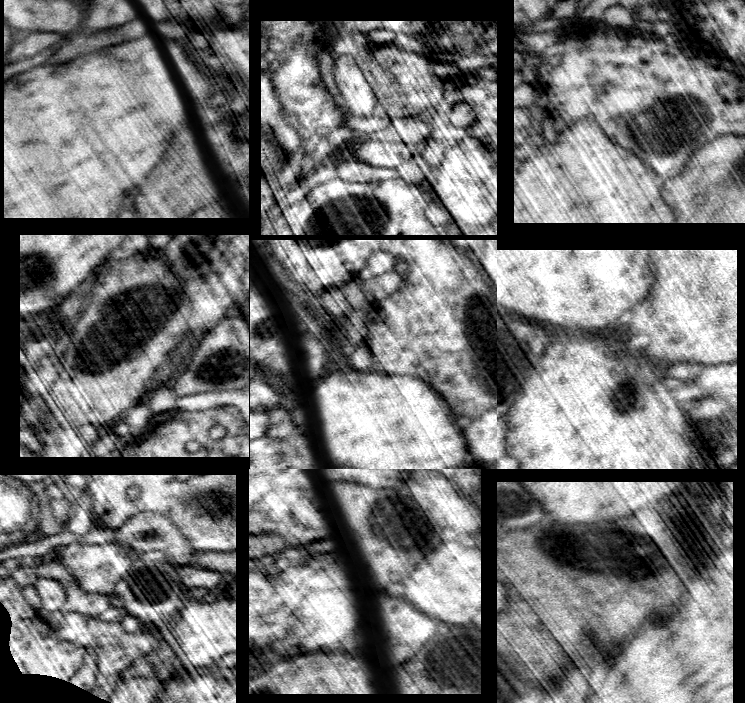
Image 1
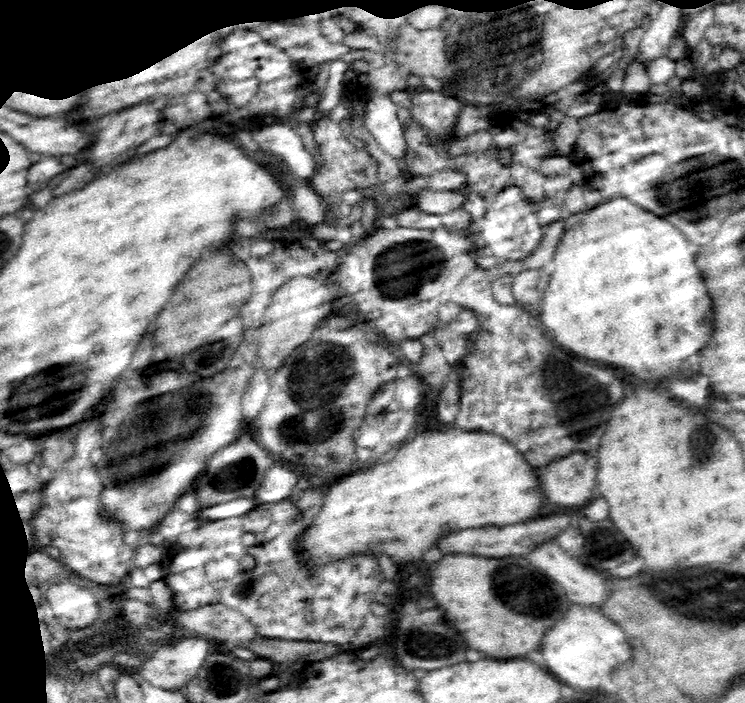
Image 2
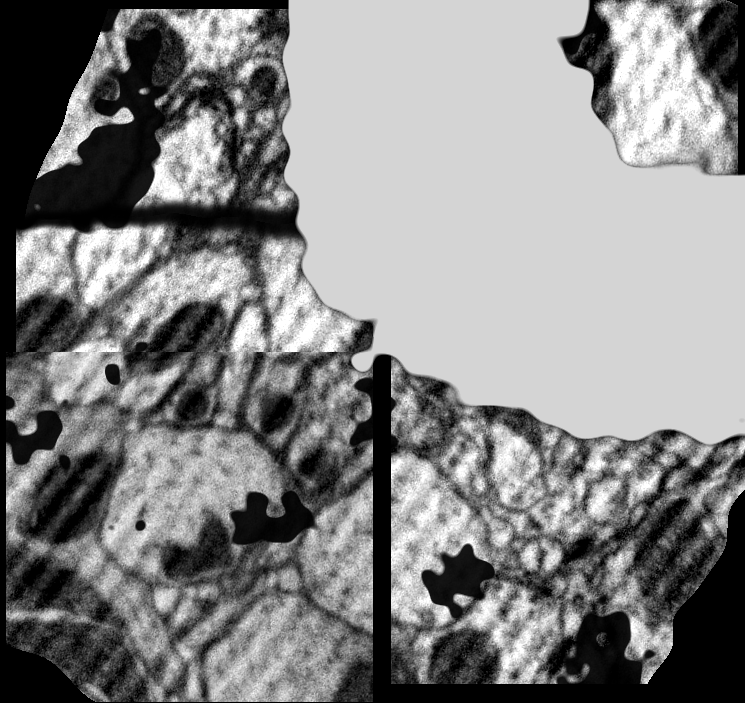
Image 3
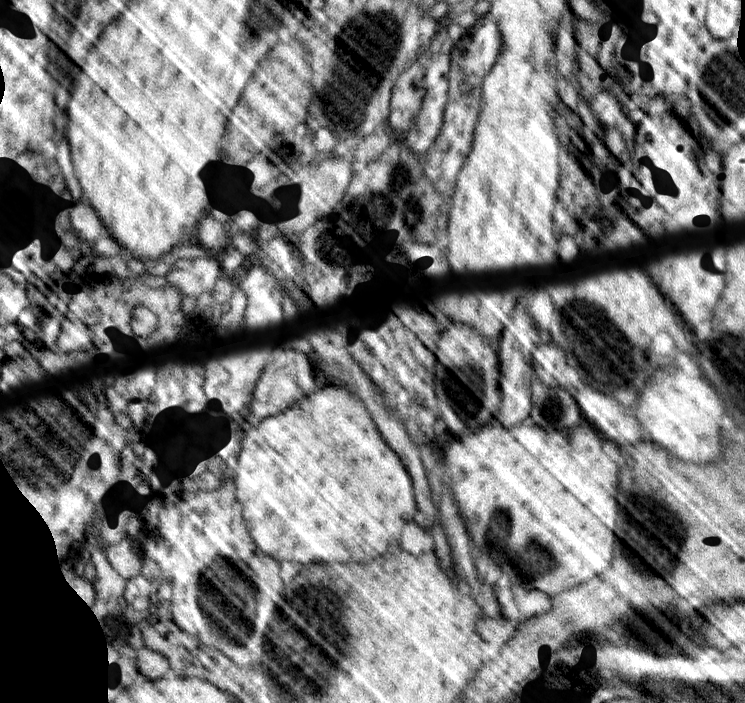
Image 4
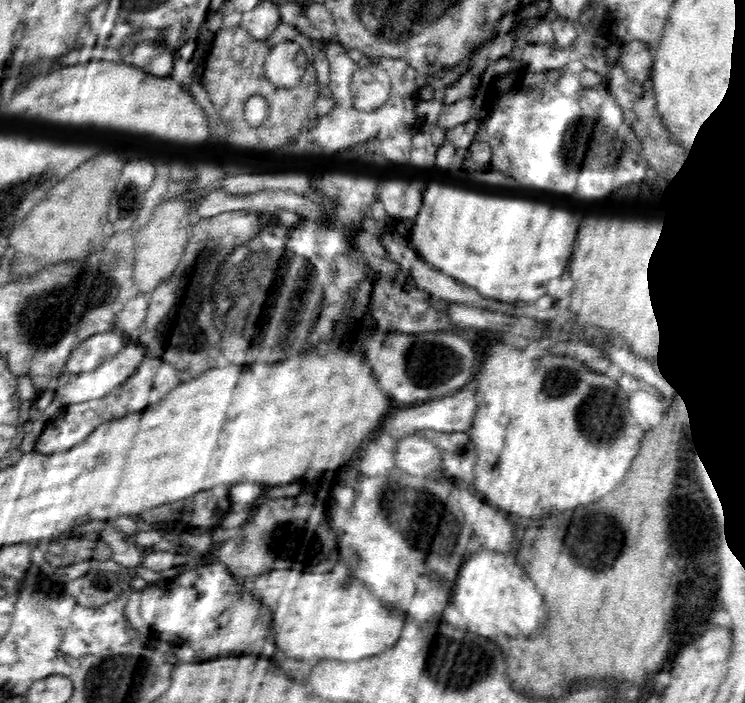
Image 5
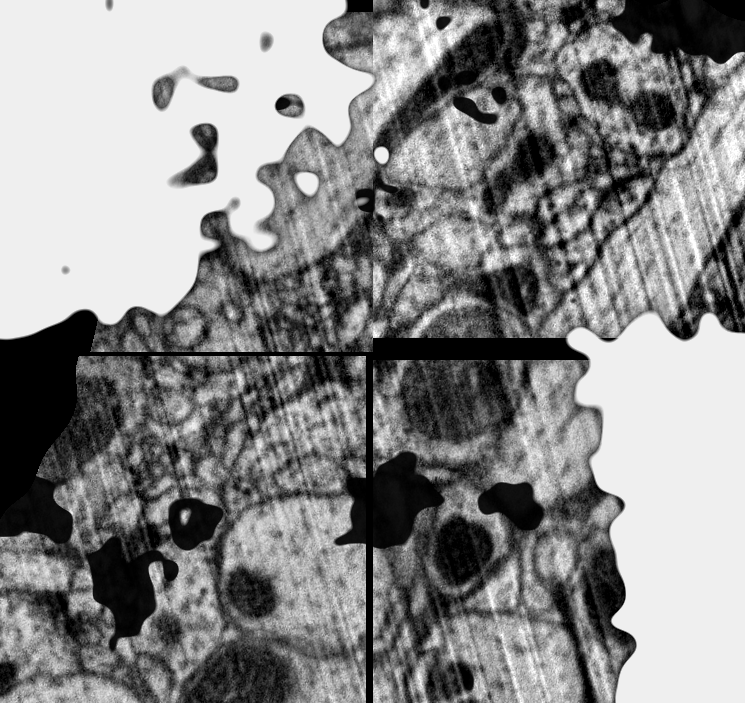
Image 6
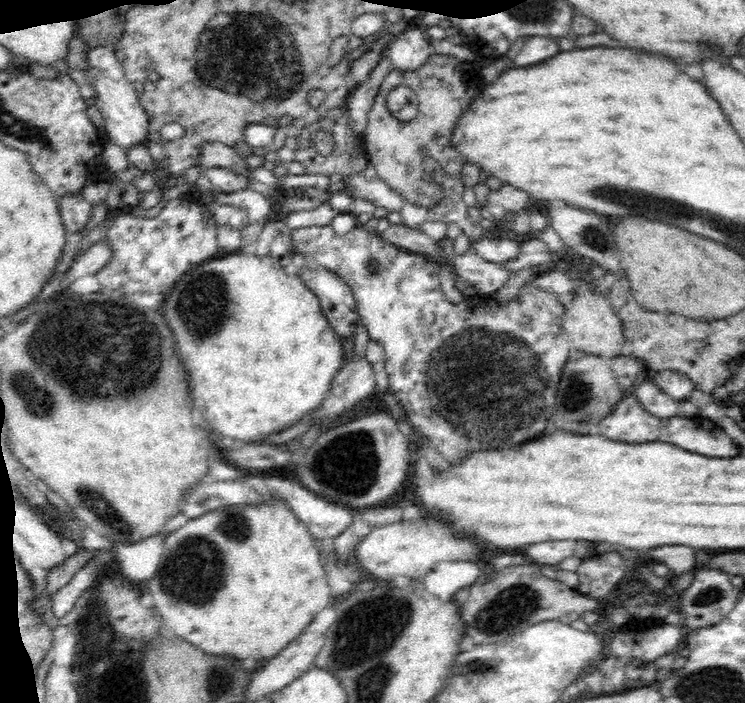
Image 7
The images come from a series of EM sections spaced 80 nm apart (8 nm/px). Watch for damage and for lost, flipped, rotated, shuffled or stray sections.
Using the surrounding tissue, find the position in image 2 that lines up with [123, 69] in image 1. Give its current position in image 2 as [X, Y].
[142, 187]

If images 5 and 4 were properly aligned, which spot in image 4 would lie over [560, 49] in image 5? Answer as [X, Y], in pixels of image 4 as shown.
[136, 577]

